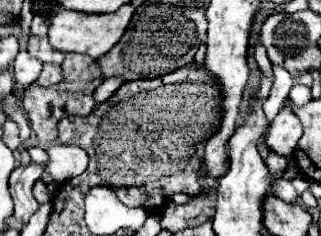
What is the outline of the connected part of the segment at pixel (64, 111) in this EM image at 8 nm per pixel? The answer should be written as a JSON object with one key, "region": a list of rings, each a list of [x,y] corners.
{"region":[[[66,53],[66,59],[62,63],[62,75],[64,75],[64,79],[60,83],[56,83],[56,85],[50,85],[50,87],[30,85],[24,91],[24,97],[22,97],[22,107],[24,107],[24,111],[28,115],[30,127],[38,135],[38,139],[44,141],[44,143],[50,143],[50,141],[54,141],[58,137],[56,125],[58,125],[58,121],[62,117],[88,115],[96,107],[96,101],[94,101],[92,93],[100,83],[98,77],[102,77],[102,75],[100,75],[98,63],[94,59],[88,59],[88,55]]]}

